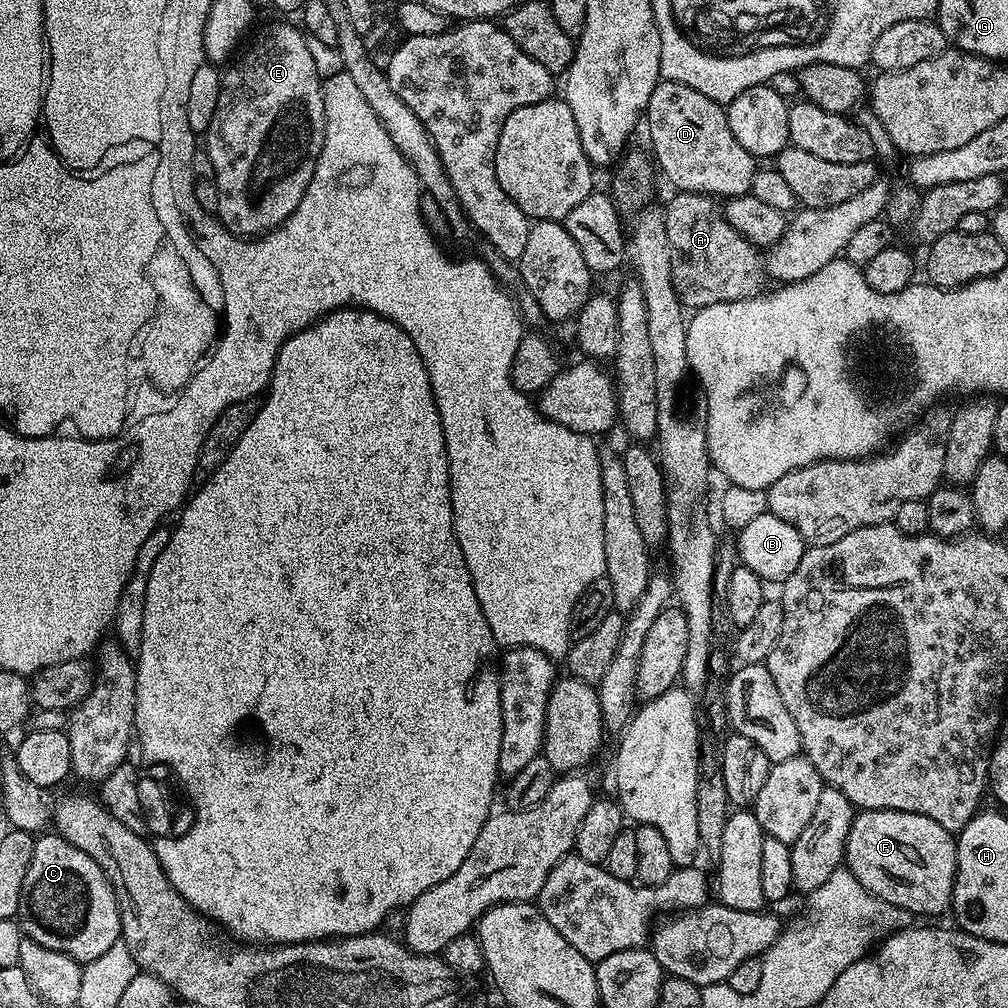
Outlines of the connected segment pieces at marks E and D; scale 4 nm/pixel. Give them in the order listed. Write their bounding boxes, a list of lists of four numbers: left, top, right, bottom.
[[206,23,326,238],[646,79,758,198]]

